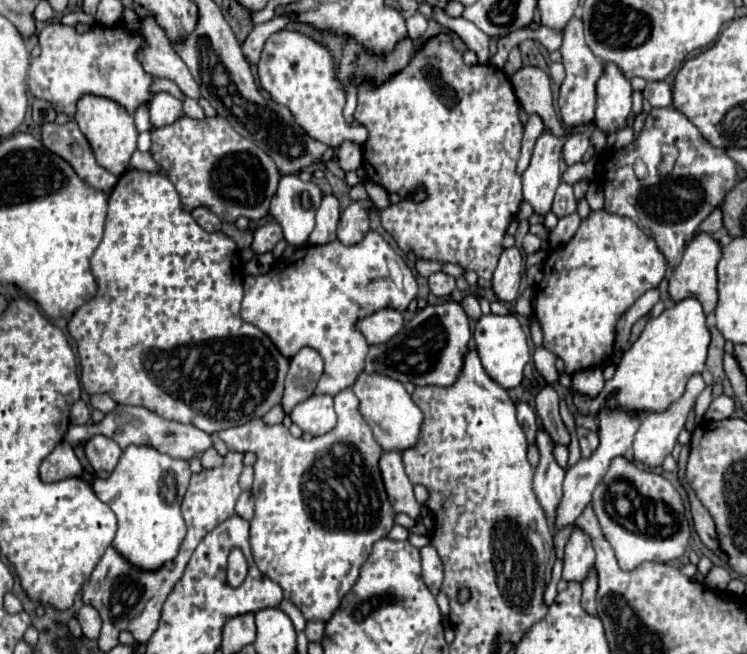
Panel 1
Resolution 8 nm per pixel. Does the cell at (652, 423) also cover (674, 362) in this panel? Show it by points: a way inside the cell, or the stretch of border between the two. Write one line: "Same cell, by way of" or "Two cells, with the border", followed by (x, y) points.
Two cells, with the border (645, 414), (649, 412), (662, 412), (665, 408), (668, 408), (685, 393), (687, 382), (693, 376), (697, 374), (703, 375)

